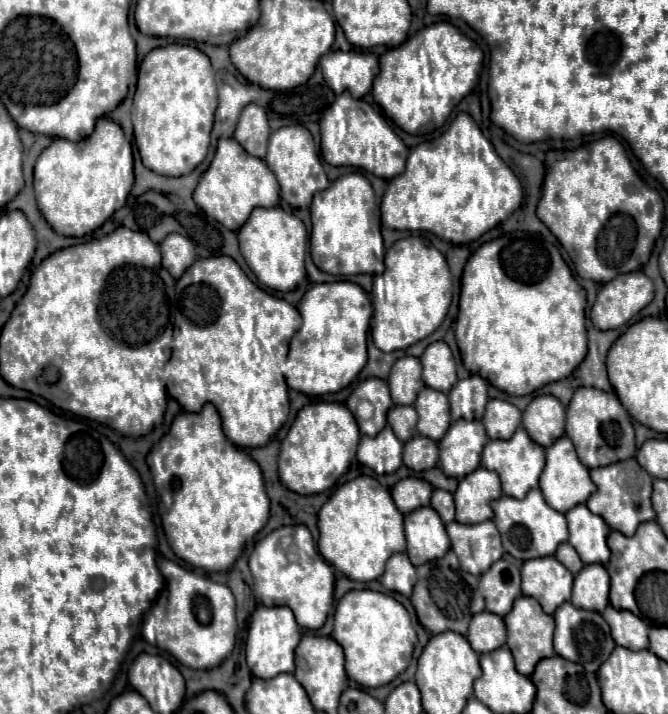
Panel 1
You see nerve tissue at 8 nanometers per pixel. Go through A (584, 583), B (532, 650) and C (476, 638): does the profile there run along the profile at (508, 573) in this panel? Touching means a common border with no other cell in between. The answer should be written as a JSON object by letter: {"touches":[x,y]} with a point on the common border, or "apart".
{"A":"apart","B":{"touches":[512,604]},"C":{"touches":[494,613]}}

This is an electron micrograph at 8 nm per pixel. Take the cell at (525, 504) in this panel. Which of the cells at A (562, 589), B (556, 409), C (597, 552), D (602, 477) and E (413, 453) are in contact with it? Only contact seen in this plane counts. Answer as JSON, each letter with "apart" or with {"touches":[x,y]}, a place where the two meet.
{"A":{"touches":[536,558]},"B":"apart","C":{"touches":[566,527]},"D":"apart","E":"apart"}

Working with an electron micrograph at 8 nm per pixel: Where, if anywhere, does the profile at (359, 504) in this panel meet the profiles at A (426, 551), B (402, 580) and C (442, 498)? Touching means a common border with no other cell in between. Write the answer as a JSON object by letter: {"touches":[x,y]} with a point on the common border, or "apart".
{"A":{"touches":[404,534]},"B":{"touches":[387,561]},"C":"apart"}

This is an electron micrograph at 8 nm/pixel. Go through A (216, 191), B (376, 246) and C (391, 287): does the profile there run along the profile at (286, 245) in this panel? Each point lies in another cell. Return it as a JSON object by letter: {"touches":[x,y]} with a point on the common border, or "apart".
{"A":{"touches":[252,210]},"B":{"touches":[308,242]},"C":"apart"}

